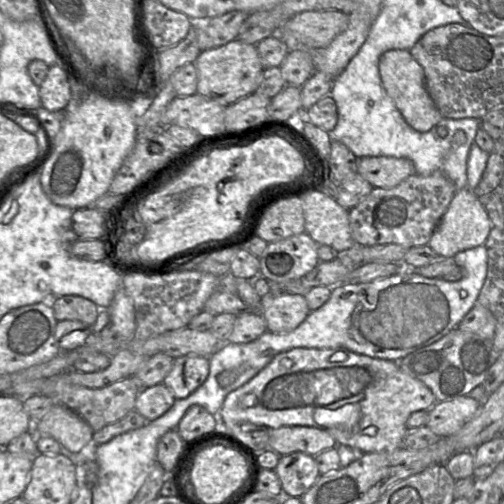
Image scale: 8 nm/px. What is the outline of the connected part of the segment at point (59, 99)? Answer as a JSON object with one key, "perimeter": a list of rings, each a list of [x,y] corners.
{"perimeter":[[[61,62],[49,67],[46,78],[39,86],[39,92],[45,109],[54,112],[67,107],[71,100],[71,86]]]}

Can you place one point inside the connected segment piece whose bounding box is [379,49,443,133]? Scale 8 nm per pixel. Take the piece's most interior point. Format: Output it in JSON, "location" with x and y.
{"location":[403,78]}

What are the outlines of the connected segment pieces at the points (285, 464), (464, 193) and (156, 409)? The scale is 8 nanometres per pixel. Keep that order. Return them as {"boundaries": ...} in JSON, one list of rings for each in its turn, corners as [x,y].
{"boundaries":[[[[303,452],[281,456],[274,470],[284,497],[301,497],[320,476],[315,457]]],[[[465,187],[456,191],[427,245],[440,256],[454,257],[461,251],[484,245],[492,227],[481,199],[472,189]]],[[[164,383],[143,388],[138,394],[135,408],[147,421],[153,421],[165,414],[174,404],[176,398]]]]}

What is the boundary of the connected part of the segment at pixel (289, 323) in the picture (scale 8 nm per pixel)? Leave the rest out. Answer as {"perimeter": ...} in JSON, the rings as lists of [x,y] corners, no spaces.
{"perimeter":[[[294,293],[274,295],[270,300],[264,301],[262,308],[267,331],[273,333],[293,331],[310,312],[304,295]]]}

